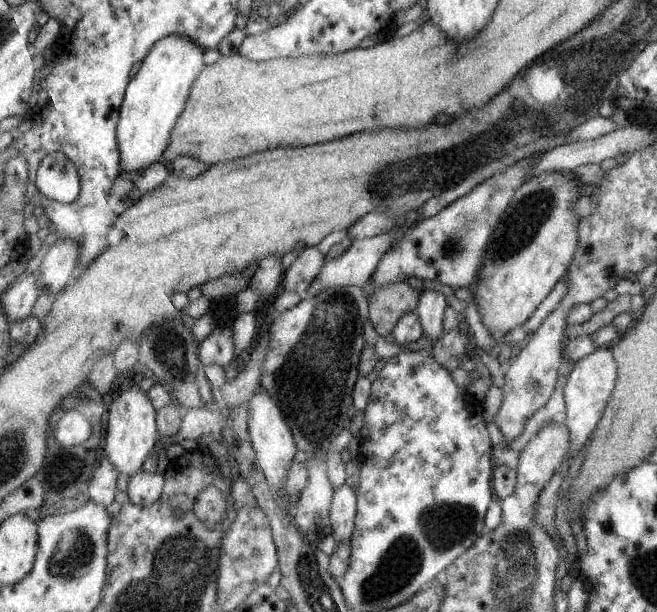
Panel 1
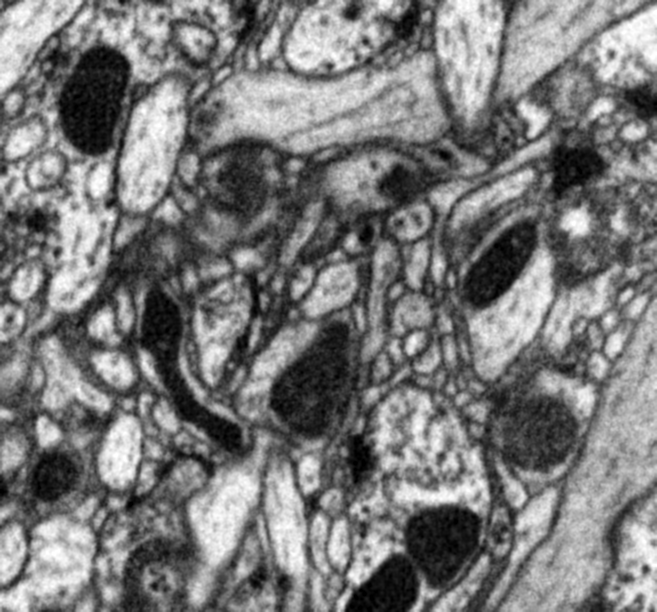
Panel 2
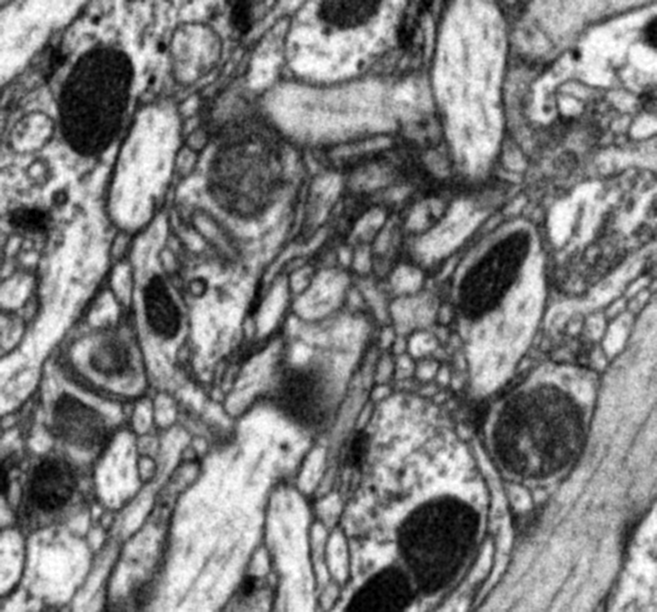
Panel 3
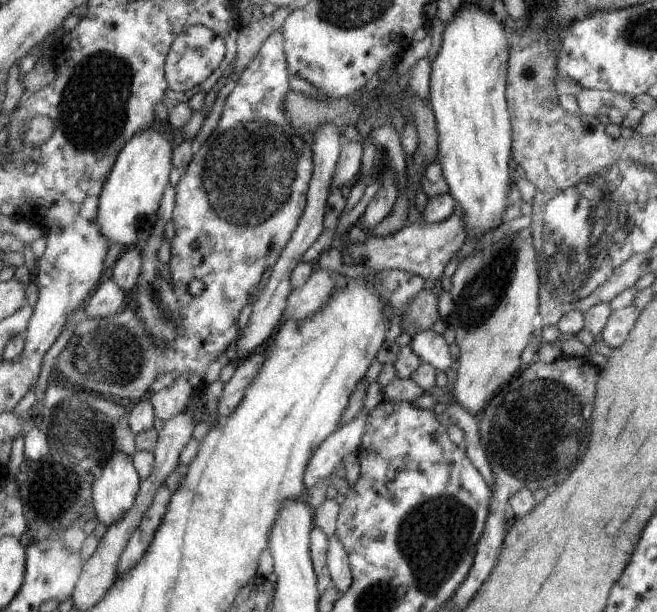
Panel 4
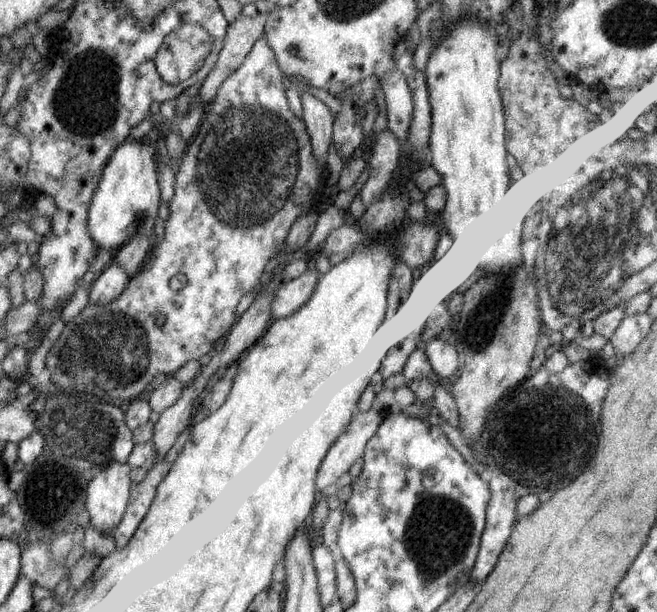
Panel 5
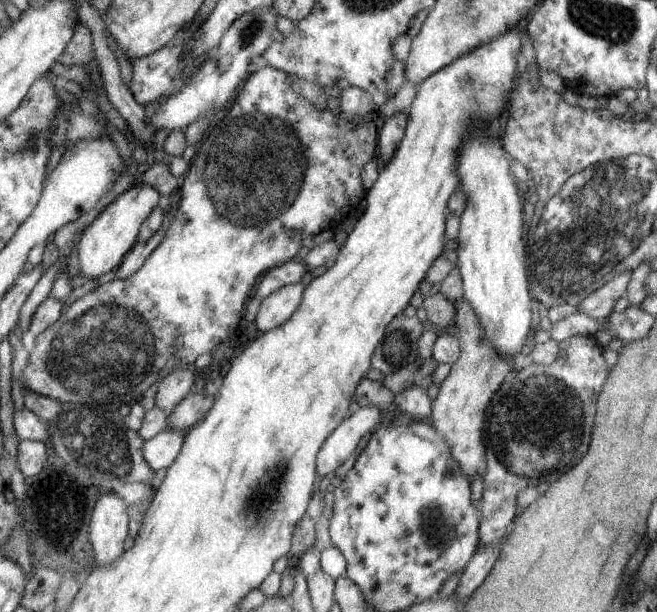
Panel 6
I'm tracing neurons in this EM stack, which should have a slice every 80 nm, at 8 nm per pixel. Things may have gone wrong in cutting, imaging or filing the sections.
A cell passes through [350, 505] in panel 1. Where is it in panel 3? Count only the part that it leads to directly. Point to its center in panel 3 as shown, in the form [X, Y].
[338, 553]

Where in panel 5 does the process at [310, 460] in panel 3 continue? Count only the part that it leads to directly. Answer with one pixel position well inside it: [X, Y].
[337, 461]

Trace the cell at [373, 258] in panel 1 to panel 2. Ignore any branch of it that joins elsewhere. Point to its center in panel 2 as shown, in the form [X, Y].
[336, 285]

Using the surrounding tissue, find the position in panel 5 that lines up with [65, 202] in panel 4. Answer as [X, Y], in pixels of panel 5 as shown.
[59, 195]

